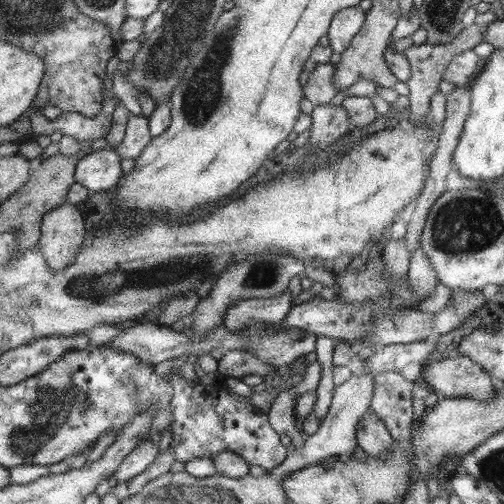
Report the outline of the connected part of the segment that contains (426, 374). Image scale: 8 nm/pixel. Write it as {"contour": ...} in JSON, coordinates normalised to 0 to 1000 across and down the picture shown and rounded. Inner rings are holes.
{"contour":[[[925,704],[895,706],[895,710],[863,716],[837,728],[839,750],[859,768],[863,780],[889,790],[937,790],[962,798],[980,790],[984,782],[984,756],[952,722],[940,718]]]}

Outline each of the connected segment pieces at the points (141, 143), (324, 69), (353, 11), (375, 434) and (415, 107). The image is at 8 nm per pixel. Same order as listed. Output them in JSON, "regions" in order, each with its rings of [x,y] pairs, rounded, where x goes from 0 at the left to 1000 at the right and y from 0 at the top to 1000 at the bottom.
{"regions":[[[[262,228],[244,282],[230,294],[244,313],[274,315],[304,278],[298,234]]],[[[657,125],[629,127],[619,139],[607,169],[601,173],[601,190],[607,192],[621,210],[649,208],[667,190],[667,167],[663,167],[665,131]]],[[[718,12],[683,16],[661,30],[649,67],[661,103],[683,103],[706,65],[718,56],[726,18]]],[[[738,813],[728,815],[712,835],[708,883],[714,883],[734,907],[746,911],[770,907],[780,893],[776,863]]],[[[942,48],[925,54],[893,87],[853,87],[849,83],[835,89],[813,89],[798,103],[815,133],[815,151],[804,163],[812,175],[810,198],[813,202],[812,242],[817,248],[845,244],[853,226],[853,198],[871,181],[871,167],[879,159],[879,145],[887,129],[899,119],[901,111],[929,97],[938,97],[946,87],[958,83],[956,63],[968,56],[966,48]]]]}

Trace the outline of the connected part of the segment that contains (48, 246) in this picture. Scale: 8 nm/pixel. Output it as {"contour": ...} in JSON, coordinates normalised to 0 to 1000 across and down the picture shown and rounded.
{"contour":[[[155,409],[113,411],[93,425],[79,482],[99,530],[131,536],[143,520],[151,520],[159,488],[171,480],[171,464],[171,433]]]}

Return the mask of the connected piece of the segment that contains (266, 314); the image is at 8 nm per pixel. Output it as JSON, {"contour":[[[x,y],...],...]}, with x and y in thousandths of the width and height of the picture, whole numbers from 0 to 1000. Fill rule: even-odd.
{"contour":[[[575,575],[532,591],[492,591],[460,601],[452,609],[444,647],[456,657],[478,655],[488,643],[554,641],[571,625],[579,611],[579,583]]]}

